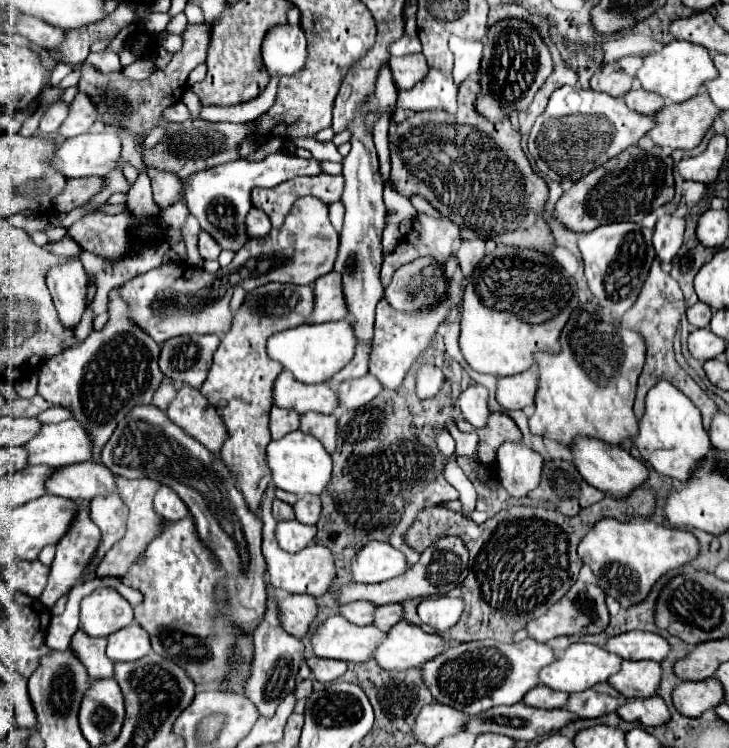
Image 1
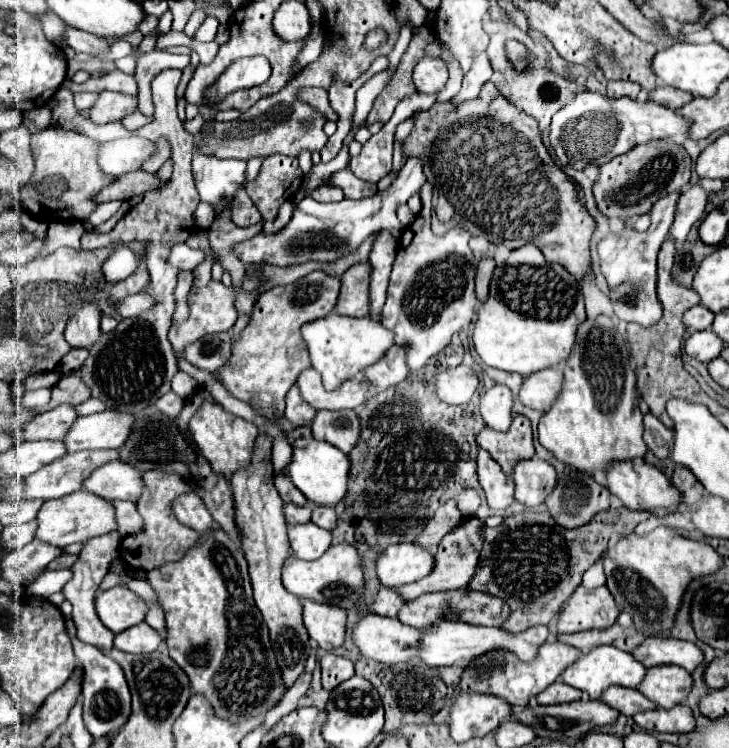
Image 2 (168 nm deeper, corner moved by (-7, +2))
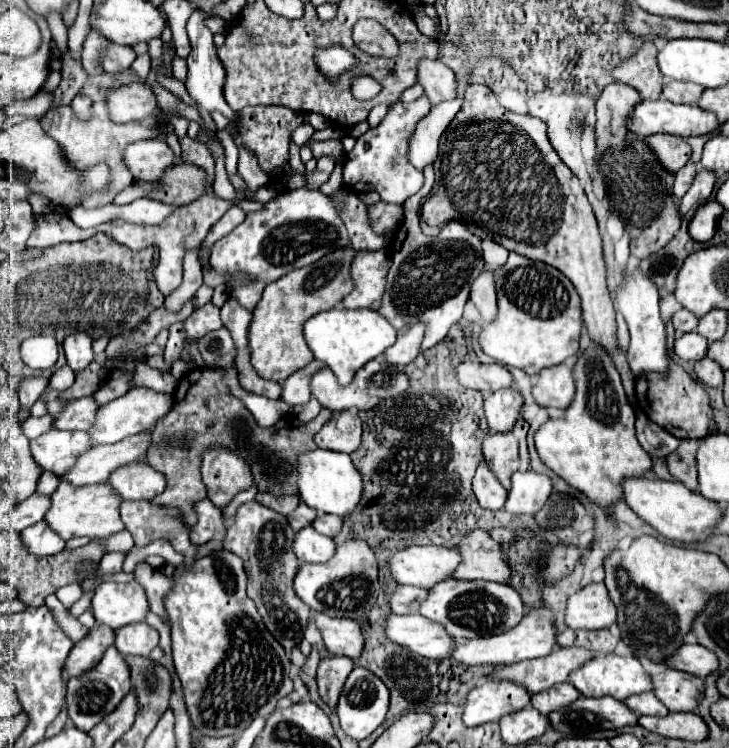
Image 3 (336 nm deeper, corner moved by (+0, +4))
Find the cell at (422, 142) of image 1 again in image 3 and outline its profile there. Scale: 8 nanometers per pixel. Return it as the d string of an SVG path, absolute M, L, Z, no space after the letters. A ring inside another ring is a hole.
M469 84L465 88L465 100L455 120L449 124L447 132L441 136L441 154L433 162L435 166L435 196L429 196L421 208L421 218L429 226L443 226L451 220L463 222L479 238L489 238L511 252L523 254L533 260L541 260L561 270L577 288L583 302L583 322L587 326L589 338L601 346L615 362L625 392L629 398L635 396L635 374L629 370L627 358L617 344L615 308L607 290L607 270L603 260L601 236L597 230L597 220L587 202L587 196L577 180L577 176L565 166L557 156L555 148L547 138L547 124L539 118L515 114L497 102L497 96L487 84Z

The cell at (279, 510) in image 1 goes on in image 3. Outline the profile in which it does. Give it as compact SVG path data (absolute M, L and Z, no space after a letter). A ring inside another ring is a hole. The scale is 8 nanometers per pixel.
M301 502L301 504L293 510L293 514L287 516L287 520L289 520L289 524L293 526L293 530L301 530L301 528L305 528L305 526L311 526L313 520L315 520L315 516L317 516L317 512L315 512L313 508L309 508L307 504Z

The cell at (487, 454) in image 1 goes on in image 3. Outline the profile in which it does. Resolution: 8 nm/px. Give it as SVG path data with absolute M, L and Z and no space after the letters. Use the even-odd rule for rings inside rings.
M519 418L511 432L489 434L483 440L485 462L507 490L511 488L511 474L517 470L527 470L527 456L529 456L525 450L527 430L529 424L523 418Z

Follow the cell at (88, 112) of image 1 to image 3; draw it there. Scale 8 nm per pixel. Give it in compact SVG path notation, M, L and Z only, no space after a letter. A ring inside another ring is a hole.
M143 82L111 90L107 94L107 104L115 122L151 122L161 112L155 92Z

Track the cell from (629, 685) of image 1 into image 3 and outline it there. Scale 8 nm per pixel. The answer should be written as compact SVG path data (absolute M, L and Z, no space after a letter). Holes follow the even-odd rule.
M673 668L653 676L653 692L671 712L695 712L703 696L703 686L701 678Z

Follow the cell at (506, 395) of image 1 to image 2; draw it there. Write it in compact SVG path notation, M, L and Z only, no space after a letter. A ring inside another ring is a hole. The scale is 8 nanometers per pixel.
M548 368L534 372L524 378L524 384L520 388L520 402L534 410L548 410L552 406L552 400L556 400L562 384L562 370L560 368Z

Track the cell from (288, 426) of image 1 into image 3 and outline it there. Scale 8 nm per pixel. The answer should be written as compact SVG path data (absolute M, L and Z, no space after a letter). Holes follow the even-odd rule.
M313 360L311 364L307 364L303 370L291 374L285 382L283 382L283 392L281 398L291 404L291 406L299 406L299 404L307 404L311 398L311 378L317 370L321 370L325 364L321 364L319 360Z

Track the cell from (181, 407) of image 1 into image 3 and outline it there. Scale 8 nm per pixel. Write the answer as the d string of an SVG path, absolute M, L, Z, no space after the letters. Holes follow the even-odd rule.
M209 448L203 454L201 474L209 500L221 510L235 498L235 494L253 486L253 476L249 466L245 466L245 460L225 448Z

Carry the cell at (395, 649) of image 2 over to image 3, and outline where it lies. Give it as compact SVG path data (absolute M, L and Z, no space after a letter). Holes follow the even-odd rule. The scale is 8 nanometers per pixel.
M421 614L387 618L387 638L425 656L425 658L449 658L457 642L445 632L439 622L431 622Z

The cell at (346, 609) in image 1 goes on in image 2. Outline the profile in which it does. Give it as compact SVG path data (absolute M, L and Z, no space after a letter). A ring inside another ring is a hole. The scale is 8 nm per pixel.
M380 588L380 592L376 594L376 598L370 604L370 612L378 614L378 616L396 618L396 614L402 606L404 606L404 600L400 596L396 596L396 592L392 592L390 588Z

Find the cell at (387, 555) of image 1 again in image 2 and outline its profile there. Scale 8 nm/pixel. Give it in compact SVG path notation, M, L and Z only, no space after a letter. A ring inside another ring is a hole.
M392 544L378 562L376 576L384 586L400 586L424 578L432 570L432 552L424 552L418 544Z

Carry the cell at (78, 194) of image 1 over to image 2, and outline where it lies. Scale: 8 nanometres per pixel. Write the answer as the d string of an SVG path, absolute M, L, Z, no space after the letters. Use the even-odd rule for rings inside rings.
M142 170L128 172L124 176L118 176L114 182L110 182L106 188L102 188L94 200L96 202L108 202L108 200L128 200L132 196L140 196L152 188L160 186L156 174L148 174Z

